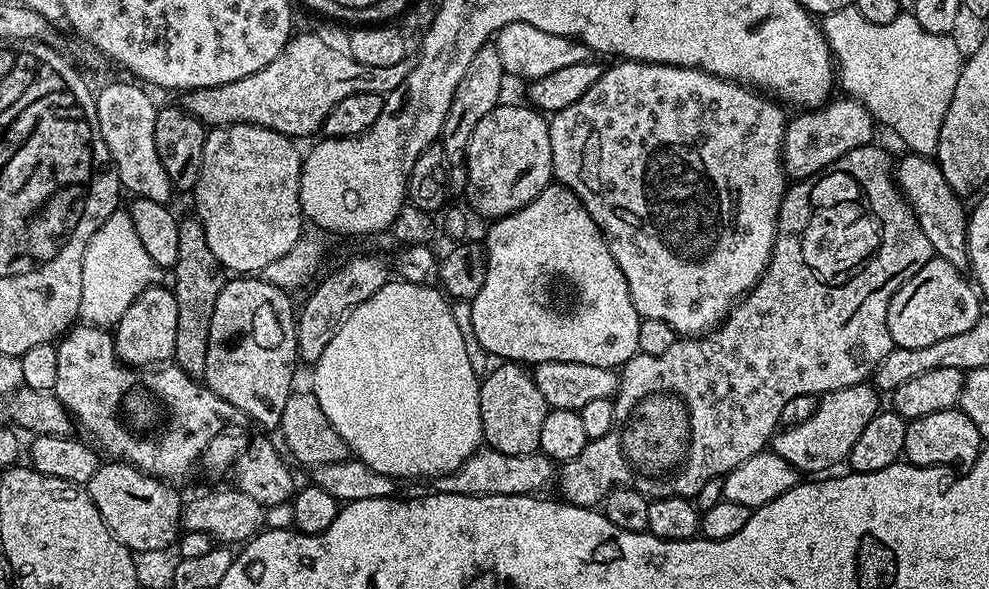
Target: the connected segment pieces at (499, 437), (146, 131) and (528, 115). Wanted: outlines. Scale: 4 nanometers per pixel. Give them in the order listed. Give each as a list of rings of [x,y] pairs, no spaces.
[[[500,362],[480,381],[480,413],[482,414],[483,443],[502,454],[530,456],[540,452],[542,422],[550,411],[542,390],[532,380],[531,371],[519,362]]]
[[[131,83],[108,84],[101,92],[95,93],[98,130],[118,170],[121,189],[125,193],[132,192],[133,197],[141,196],[150,198],[150,202],[168,204],[174,189],[170,174],[166,174],[162,166],[162,158],[158,158],[158,146],[154,146],[154,118],[158,108],[152,105],[151,98],[139,83]]]
[[[497,104],[478,127],[474,130],[474,138],[470,138],[468,147],[468,178],[466,181],[466,193],[472,203],[471,211],[487,218],[499,218],[509,216],[511,212],[517,212],[519,208],[525,208],[530,201],[538,198],[538,194],[549,184],[553,183],[552,155],[550,154],[550,130],[548,120],[531,106],[520,104]]]

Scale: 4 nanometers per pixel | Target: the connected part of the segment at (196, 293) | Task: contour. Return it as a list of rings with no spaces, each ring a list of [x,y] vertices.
[[[195,218],[180,220],[178,230],[178,262],[171,269],[170,287],[178,302],[178,338],[174,363],[187,376],[203,377],[206,370],[206,346],[210,346],[210,318],[214,318],[214,305],[226,283],[226,270],[214,258],[206,240],[206,230]]]

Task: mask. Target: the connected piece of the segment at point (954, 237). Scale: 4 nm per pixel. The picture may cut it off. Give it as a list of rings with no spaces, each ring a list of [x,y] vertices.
[[[904,154],[904,157],[895,165],[894,175],[900,191],[904,193],[904,199],[908,201],[908,205],[912,207],[912,213],[918,218],[918,224],[922,226],[922,234],[926,234],[926,238],[930,238],[933,253],[939,259],[950,262],[955,268],[967,269],[969,213],[966,208],[964,212],[965,201],[957,196],[954,190],[950,190],[950,182],[946,182],[946,178],[942,178],[942,170],[936,164],[935,159],[930,156]]]

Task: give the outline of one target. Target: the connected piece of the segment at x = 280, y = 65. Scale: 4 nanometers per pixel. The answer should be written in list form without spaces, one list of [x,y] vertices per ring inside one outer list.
[[[300,32],[288,41],[288,45],[281,50],[278,58],[270,62],[258,74],[250,74],[246,78],[238,78],[238,82],[226,82],[222,86],[213,88],[194,88],[183,93],[182,106],[194,118],[198,118],[206,126],[221,128],[224,124],[253,124],[280,132],[283,136],[301,138],[300,136],[315,137],[321,131],[334,106],[342,102],[344,98],[354,96],[358,93],[378,93],[388,95],[404,84],[410,74],[415,61],[407,58],[391,66],[368,66],[358,63],[347,51],[338,50],[324,36],[316,32]]]

